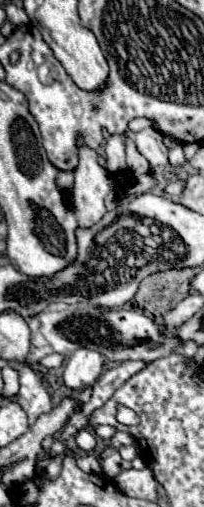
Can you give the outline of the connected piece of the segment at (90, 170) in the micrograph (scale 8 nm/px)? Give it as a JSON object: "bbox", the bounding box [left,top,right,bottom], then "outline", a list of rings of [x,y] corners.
{"bbox":[72,138,114,228],"outline":[[[78,138],[78,158],[80,158],[80,162],[74,168],[74,178],[76,180],[74,180],[72,198],[74,198],[74,214],[78,216],[78,224],[86,228],[90,224],[96,224],[106,214],[104,198],[108,196],[108,192],[114,190],[114,180],[110,180],[110,172],[98,164],[96,150],[88,148],[80,138]]]}

